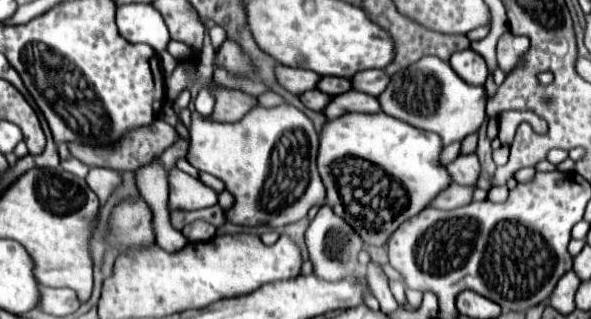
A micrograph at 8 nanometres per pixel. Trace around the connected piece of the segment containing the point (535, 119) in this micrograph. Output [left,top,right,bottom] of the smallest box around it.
[497,111,547,147]

